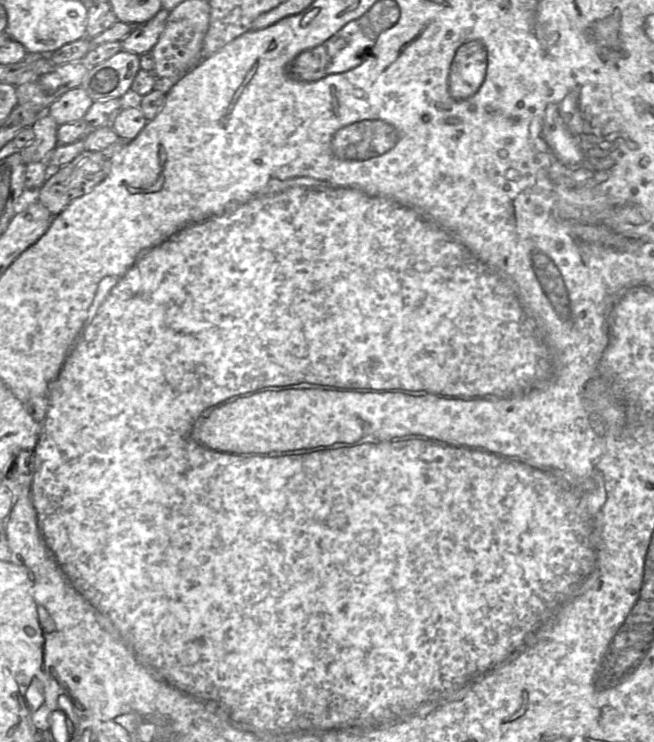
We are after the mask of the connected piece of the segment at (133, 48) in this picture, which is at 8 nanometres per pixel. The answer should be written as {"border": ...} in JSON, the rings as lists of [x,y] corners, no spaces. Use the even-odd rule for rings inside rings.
{"border":[[[162,8],[145,24],[132,30],[122,41],[122,50],[132,52],[138,56],[149,52],[161,36],[170,11]]]}

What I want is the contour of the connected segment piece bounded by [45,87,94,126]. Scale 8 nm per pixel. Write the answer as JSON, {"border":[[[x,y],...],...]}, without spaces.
{"border":[[[77,87],[61,95],[45,113],[60,126],[82,119],[93,102],[83,88]]]}

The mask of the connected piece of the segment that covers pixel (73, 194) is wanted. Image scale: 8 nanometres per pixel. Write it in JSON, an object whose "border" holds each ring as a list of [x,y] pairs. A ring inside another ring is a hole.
{"border":[[[118,140],[107,148],[98,151],[83,151],[70,163],[51,170],[45,183],[36,193],[36,199],[43,204],[53,216],[59,215],[72,201],[90,193],[96,185],[109,174],[112,164],[120,156],[126,142]]]}

